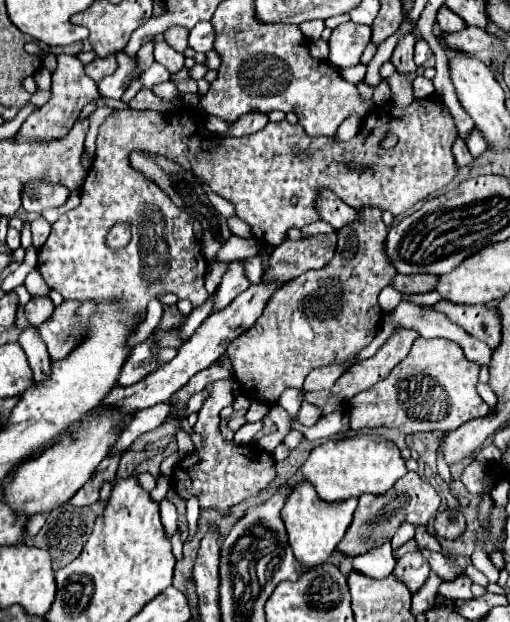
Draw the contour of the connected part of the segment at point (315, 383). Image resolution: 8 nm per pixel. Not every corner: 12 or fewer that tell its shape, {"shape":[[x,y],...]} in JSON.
{"shape":[[342,365],[314,369],[304,391],[330,389],[344,373]]}

